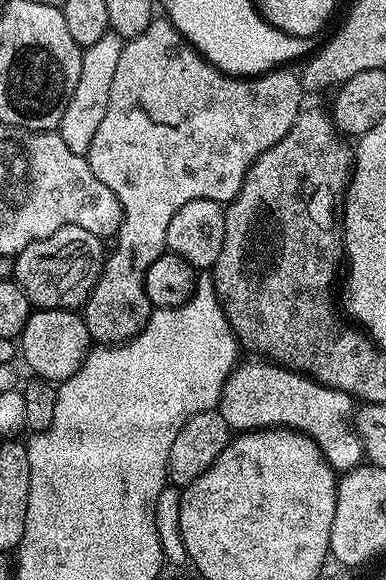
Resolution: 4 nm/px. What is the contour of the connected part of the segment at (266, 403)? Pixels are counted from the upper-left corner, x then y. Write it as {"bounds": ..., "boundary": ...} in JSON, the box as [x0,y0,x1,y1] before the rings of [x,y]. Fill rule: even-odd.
{"bounds":[219,359,362,471],"boundary":[[[268,359],[256,360],[242,360],[225,380],[219,412],[227,419],[230,430],[294,429],[297,433],[306,433],[315,442],[333,470],[348,471],[362,464],[361,440],[351,424],[355,417],[354,398],[338,389],[320,385],[294,369],[286,369]]]}

